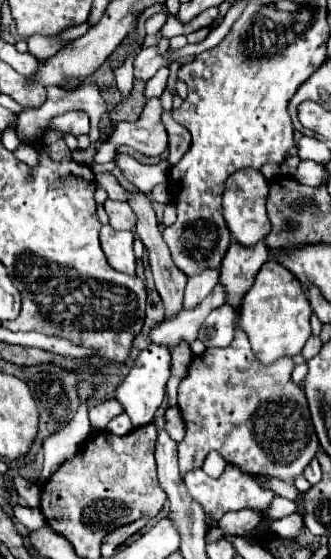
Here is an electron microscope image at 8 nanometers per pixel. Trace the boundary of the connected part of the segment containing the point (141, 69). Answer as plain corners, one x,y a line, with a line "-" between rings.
216,27
214,29
210,29
210,33
208,33
208,37
202,41
202,43
196,43
196,45
186,45
186,47
182,47
182,49
168,49
166,53
160,53
158,51
158,47
144,47
142,51
140,51
140,55
136,57
136,61
134,61
134,75
138,77
138,79
144,79
144,81
148,81
162,65
170,65
170,63
174,63
174,61
180,61
180,59
184,59
184,57
188,57
188,55
198,55
200,51
206,51
206,49
210,49
210,47
214,47
218,43
218,31
216,31

